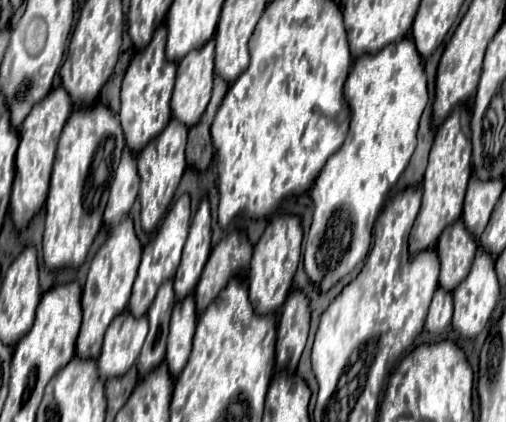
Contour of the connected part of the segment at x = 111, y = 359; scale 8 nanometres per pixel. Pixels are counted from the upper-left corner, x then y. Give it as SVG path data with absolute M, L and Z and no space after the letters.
M128 312L116 316L116 320L110 324L104 336L102 354L98 358L100 378L106 380L110 376L124 376L136 362L146 334L148 334L146 318L136 320L134 316L128 316Z

